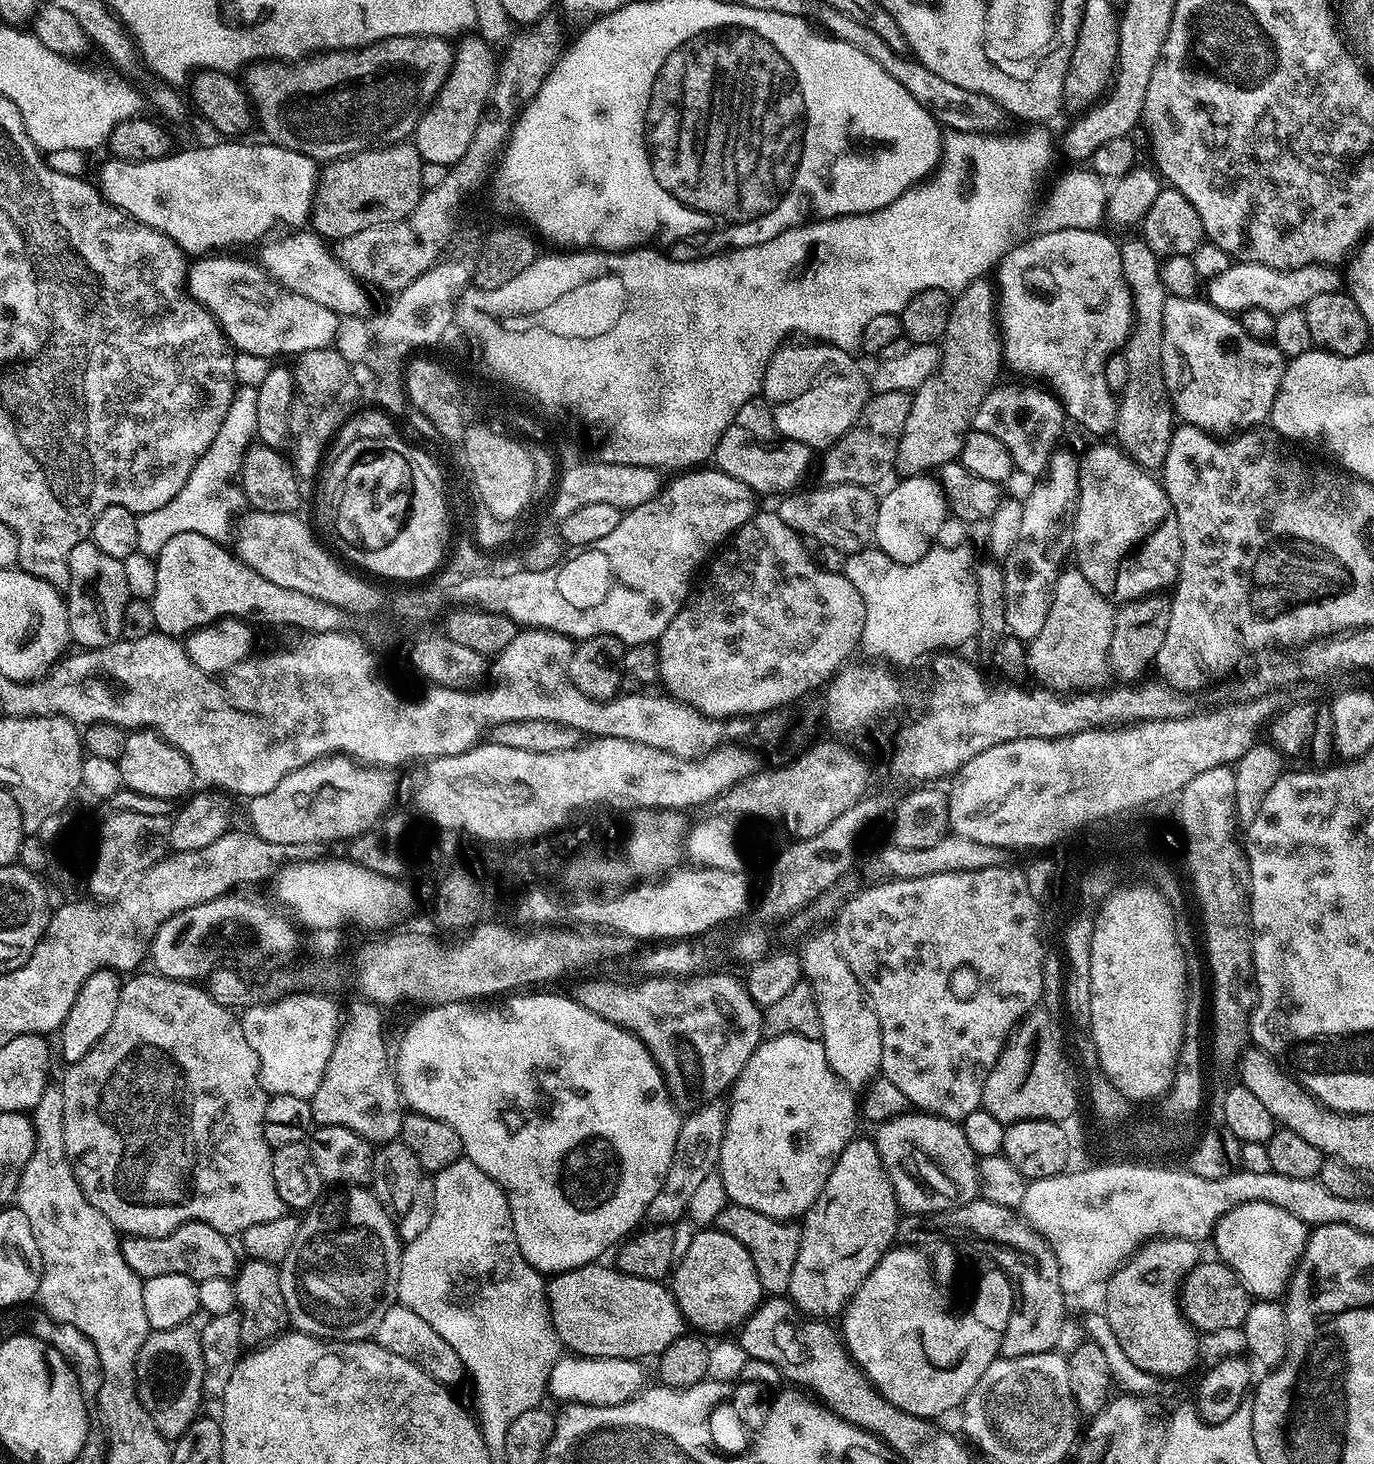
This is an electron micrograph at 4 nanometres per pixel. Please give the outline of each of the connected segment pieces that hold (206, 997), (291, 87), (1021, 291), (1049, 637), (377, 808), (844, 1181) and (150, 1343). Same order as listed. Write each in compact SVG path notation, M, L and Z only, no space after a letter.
M155 970L144 971L129 975L121 983L118 1010L114 1010L114 1022L110 1022L110 1030L106 1030L95 1048L66 1068L68 1073L64 1076L64 1084L62 1083L64 1149L82 1194L90 1206L94 1206L94 1210L101 1212L115 1226L117 1232L130 1236L165 1236L178 1226L197 1220L214 1226L214 1230L232 1238L258 1222L274 1222L274 1218L282 1218L286 1215L286 1209L274 1186L273 1149L262 1142L269 1093L260 1085L258 1054L254 1054L254 1046L246 1042L246 1034L242 1034L237 1013L232 1013L207 987L199 988L199 983L175 980L162 976Z
M388 34L383 38L373 39L371 42L361 43L356 48L339 46L331 50L316 50L307 58L296 58L293 64L272 64L268 68L268 80L256 80L252 85L247 85L249 101L254 105L254 116L264 127L264 132L269 141L273 144L281 144L295 152L306 154L310 159L317 162L336 160L339 156L349 156L351 152L359 152L377 142L400 142L411 137L415 130L416 123L425 109L432 104L440 92L440 87L448 80L448 71L452 66L454 48L445 37L439 34L431 36L417 36L415 34Z
M1087 228L1086 230L1054 230L1053 232L1041 232L1039 234L1033 235L1031 238L1024 241L1023 244L1017 244L1015 248L1012 248L1009 252L1006 253L1004 259L1000 261L998 267L995 269L994 277L996 276L996 280L994 279L994 288L995 291L998 293L998 299L995 301L994 304L994 312L995 315L998 317L998 335L1000 338L1000 343L1002 345L1002 360L1005 365L1008 364L1010 367L1013 368L1016 372L1021 372L1021 377L1024 378L1031 378L1033 381L1036 382L1043 382L1047 387L1050 389L1053 396L1056 397L1057 400L1060 401L1061 404L1064 406L1064 414L1065 417L1069 421L1072 420L1076 424L1081 424L1082 427L1085 428L1088 432L1093 432L1096 435L1096 438L1104 438L1104 436L1113 431L1116 427L1116 410L1118 407L1118 400L1117 397L1114 395L1114 390L1110 386L1106 386L1106 362L1111 356L1117 355L1124 347L1124 341L1128 339L1129 332L1132 331L1132 295L1130 294L1130 290L1126 286L1126 278L1122 278L1122 258L1120 257L1120 244L1117 241L1112 241L1110 237L1104 233L1104 230L1097 230L1095 228Z
M1079 570L1061 572L1056 579L1046 622L1027 645L1029 673L1037 676L1045 689L1057 694L1103 689L1107 685L1104 683L1110 680L1108 651L1115 617L1113 601L1098 594Z
M343 754L322 756L286 774L274 790L247 801L251 831L272 843L318 842L332 846L335 840L353 840L358 834L375 828L393 807L396 774L386 768L359 763Z
M854 1138L842 1150L822 1194L802 1217L798 1258L787 1295L808 1318L839 1317L853 1294L896 1240L894 1186L871 1139Z
M180 1324L177 1328L149 1331L146 1342L142 1342L136 1355L136 1393L146 1414L150 1414L154 1426L158 1426L158 1430L164 1436L169 1438L180 1436L201 1415L200 1403L205 1403L206 1400L202 1382L203 1373L202 1342L198 1332L187 1324Z

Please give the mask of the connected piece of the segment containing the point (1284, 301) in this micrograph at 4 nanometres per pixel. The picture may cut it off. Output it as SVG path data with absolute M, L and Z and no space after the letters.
M1234 262L1230 270L1225 270L1223 274L1218 274L1218 278L1207 281L1206 299L1218 310L1229 314L1239 314L1251 308L1270 310L1277 314L1295 308L1303 309L1304 304L1317 294L1341 291L1342 276L1336 271L1335 267L1326 264L1311 264L1283 272L1261 264Z

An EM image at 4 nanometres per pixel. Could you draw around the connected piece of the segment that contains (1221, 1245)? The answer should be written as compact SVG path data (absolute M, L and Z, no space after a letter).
M1246 1202L1242 1206L1234 1206L1234 1210L1216 1223L1215 1255L1235 1270L1249 1297L1276 1300L1288 1290L1288 1282L1300 1262L1309 1231L1309 1225L1282 1210L1282 1206L1274 1206L1270 1202Z

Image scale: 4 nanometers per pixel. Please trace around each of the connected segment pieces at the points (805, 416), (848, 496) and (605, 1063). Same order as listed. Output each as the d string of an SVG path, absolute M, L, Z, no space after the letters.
M800 342L797 348L782 346L770 358L764 375L762 395L774 414L776 431L785 440L802 442L814 450L827 450L835 444L858 418L870 395L870 380L856 365L857 357L846 350L838 350L833 344Z
M830 484L812 488L809 492L789 492L778 505L782 522L808 540L838 546L845 554L860 552L873 543L876 535L876 505L878 496L872 488L857 484Z
M532 990L527 994L512 994L499 1002L489 1003L492 1004L489 1008L476 1008L480 1006L472 1002L438 1004L427 1007L423 1011L425 1013L422 1016L414 1017L409 1022L408 1029L401 1034L400 1045L394 1048L394 1071L396 1074L396 1085L400 1087L400 1095L406 1101L407 1107L411 1111L421 1112L430 1118L438 1118L442 1122L446 1122L446 1126L454 1126L458 1138L462 1138L466 1159L474 1162L474 1166L478 1166L478 1170L482 1170L482 1174L490 1174L490 1178L494 1178L498 1182L498 1186L503 1188L510 1206L510 1218L514 1222L514 1234L518 1242L518 1250L522 1250L522 1258L526 1258L526 1262L530 1262L530 1266L539 1268L548 1274L555 1274L558 1272L569 1272L575 1268L581 1268L587 1264L599 1261L603 1257L600 1255L607 1248L613 1247L612 1249L615 1249L637 1227L635 1224L647 1217L650 1202L658 1194L658 1190L662 1188L662 1182L666 1182L666 1170L670 1170L670 1158L674 1158L674 1142L678 1142L678 1130L680 1129L682 1116L681 1113L676 1113L678 1111L677 1105L668 1094L668 1088L664 1085L664 1079L658 1070L658 1066L654 1062L652 1055L646 1050L644 1043L638 1037L633 1036L625 1028L619 1028L610 1022L606 1022L606 1018L598 1018L598 1014L590 1014L590 1010L586 1010L586 1006L582 1006L578 1001L572 999L571 995L555 996L552 992L544 991L548 990Z

